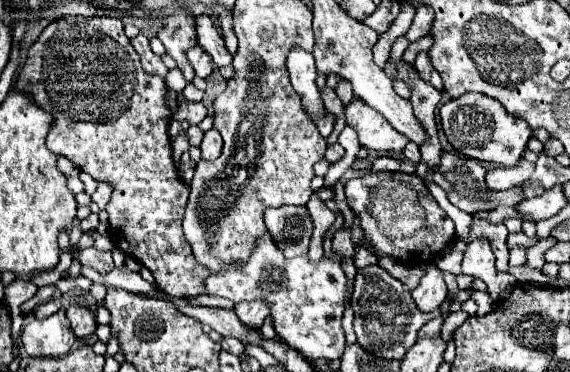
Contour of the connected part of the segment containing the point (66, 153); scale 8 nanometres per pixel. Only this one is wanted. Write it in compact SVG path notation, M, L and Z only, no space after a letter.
M66 16L66 18L60 18L52 24L48 24L44 28L44 32L40 34L40 38L30 46L28 50L28 58L26 58L26 64L22 66L22 72L18 76L18 82L16 86L20 90L26 90L32 94L34 102L50 112L54 116L54 126L52 126L52 132L48 134L48 148L56 154L56 156L64 156L68 160L72 160L76 166L80 166L82 172L90 174L96 182L108 182L112 186L112 198L106 206L106 212L108 212L108 224L110 224L110 238L114 242L114 246L118 250L122 250L124 254L128 254L130 258L138 260L142 266L146 266L152 274L154 274L154 282L156 286L164 292L164 294L170 294L170 296L180 296L180 298L186 298L186 296L200 296L200 294L206 294L206 288L204 288L204 280L210 276L210 270L206 266L202 266L194 254L192 254L192 248L188 244L188 240L184 238L184 232L182 232L182 218L184 218L184 210L186 210L186 204L188 204L188 196L190 196L190 186L182 182L180 174L178 174L178 168L172 160L172 148L170 148L170 136L168 136L168 124L172 120L172 112L168 110L166 106L166 82L160 80L160 76L150 76L142 70L142 64L140 64L140 58L136 56L136 50L132 48L130 44L130 38L124 34L124 26L122 26L122 20L120 18L114 18L114 16L94 16L94 18L84 18L84 16Z

